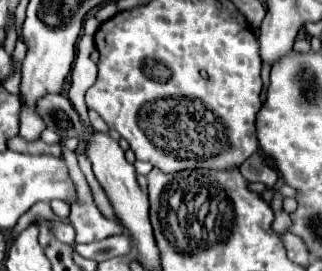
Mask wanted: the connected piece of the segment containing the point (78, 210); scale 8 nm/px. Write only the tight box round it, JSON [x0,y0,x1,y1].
[63,146,121,244]

